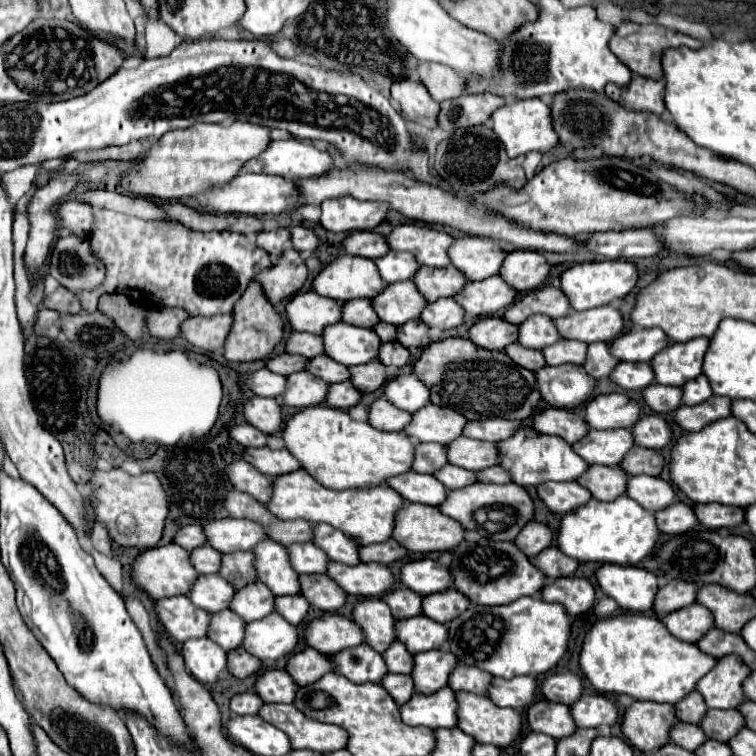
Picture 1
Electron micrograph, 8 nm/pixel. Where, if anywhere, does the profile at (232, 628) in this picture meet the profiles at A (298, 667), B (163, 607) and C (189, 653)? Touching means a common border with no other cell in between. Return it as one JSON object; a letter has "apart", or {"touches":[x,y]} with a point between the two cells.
{"A":"apart","B":{"touches":[208,625]},"C":{"touches":[216,643]}}

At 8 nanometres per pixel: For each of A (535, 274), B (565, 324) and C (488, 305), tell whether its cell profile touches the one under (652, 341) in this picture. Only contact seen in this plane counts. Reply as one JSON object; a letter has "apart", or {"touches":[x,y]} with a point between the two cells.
{"A":"apart","B":{"touches":[615,338]},"C":"apart"}

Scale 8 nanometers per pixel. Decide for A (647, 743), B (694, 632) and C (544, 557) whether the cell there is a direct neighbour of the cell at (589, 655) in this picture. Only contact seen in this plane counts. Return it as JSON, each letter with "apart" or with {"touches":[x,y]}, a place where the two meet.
{"A":{"touches":[654,701]},"B":{"touches":[673,635]},"C":"apart"}

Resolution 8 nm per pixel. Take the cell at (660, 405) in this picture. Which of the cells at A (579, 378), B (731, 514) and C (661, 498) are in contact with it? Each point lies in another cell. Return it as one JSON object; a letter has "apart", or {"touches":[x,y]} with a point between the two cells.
{"A":"apart","B":"apart","C":"apart"}

